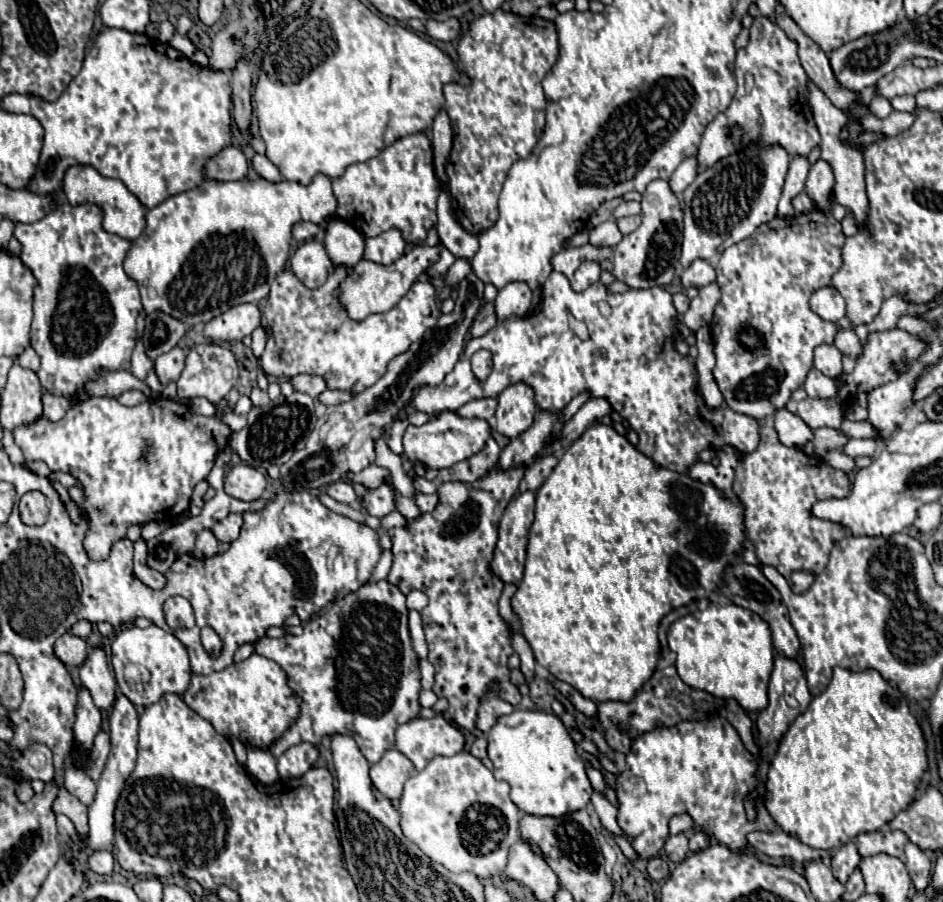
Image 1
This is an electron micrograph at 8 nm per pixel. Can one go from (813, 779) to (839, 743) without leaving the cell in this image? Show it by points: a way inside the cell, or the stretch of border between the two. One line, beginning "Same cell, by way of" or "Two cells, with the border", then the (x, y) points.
Same cell, by way of (815, 769)

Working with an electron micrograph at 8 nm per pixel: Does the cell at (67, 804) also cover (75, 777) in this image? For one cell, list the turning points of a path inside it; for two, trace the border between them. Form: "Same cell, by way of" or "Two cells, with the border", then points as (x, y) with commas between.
Two cells, with the border (64, 787), (87, 807)

